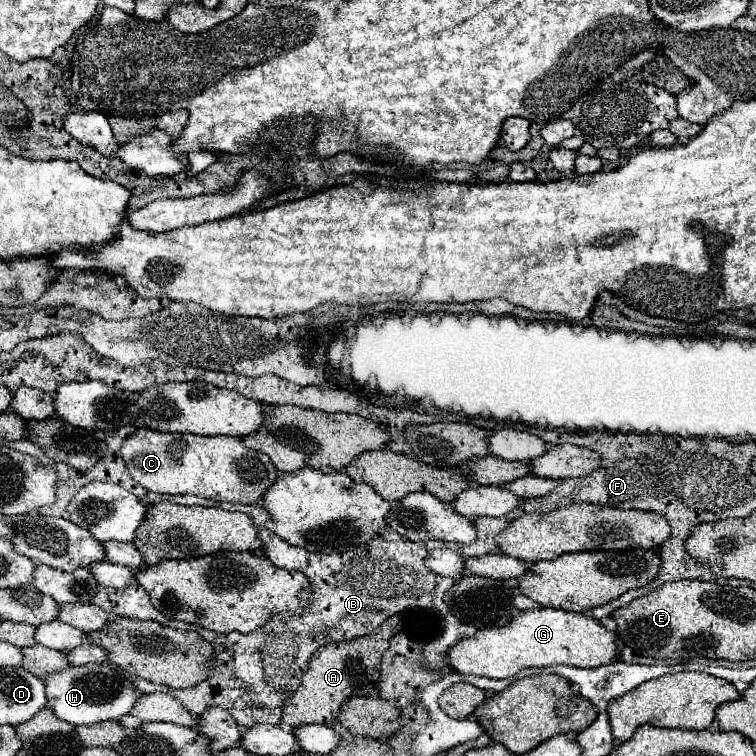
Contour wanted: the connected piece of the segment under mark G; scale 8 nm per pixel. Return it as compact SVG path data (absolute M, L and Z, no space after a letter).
M528 609L502 627L480 629L474 637L466 637L450 647L450 669L460 675L482 675L490 679L506 679L524 667L572 665L600 667L616 661L616 635L604 629L596 619L584 613L562 609Z

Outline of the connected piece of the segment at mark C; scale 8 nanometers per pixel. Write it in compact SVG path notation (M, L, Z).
M138 429L122 443L120 455L130 471L130 477L154 493L168 495L200 495L230 503L258 503L264 491L278 477L272 461L258 451L252 451L234 437L202 437L182 433L162 433L152 429Z

